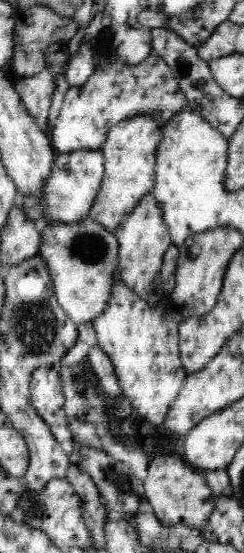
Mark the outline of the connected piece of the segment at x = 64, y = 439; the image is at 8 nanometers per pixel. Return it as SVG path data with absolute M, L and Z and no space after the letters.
M38 366L29 382L33 408L49 426L50 432L60 445L66 446L74 440L66 411L62 381L58 372L50 366Z

